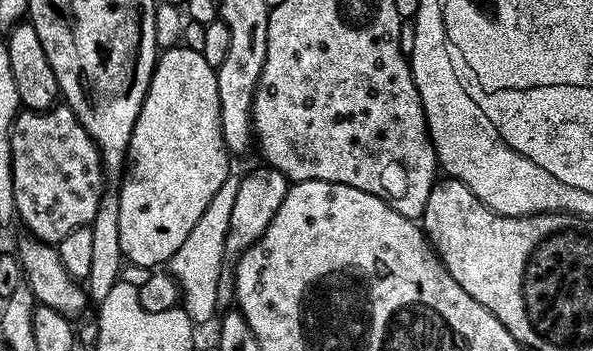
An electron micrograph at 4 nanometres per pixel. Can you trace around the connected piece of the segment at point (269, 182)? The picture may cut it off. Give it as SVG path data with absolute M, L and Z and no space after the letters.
M268 166L260 167L240 177L241 182L232 207L229 228L224 242L224 252L215 298L221 298L223 304L230 304L231 306L234 305L235 298L236 266L240 262L241 255L264 234L265 228L272 222L277 208L281 206L281 201L287 195L289 180L284 174Z

